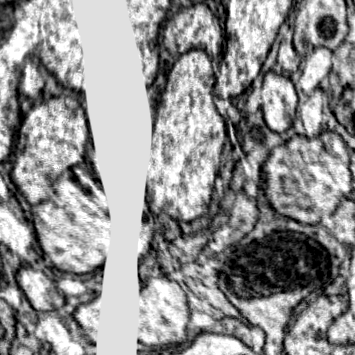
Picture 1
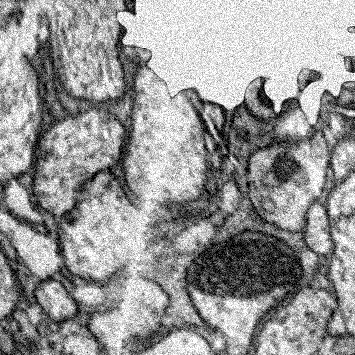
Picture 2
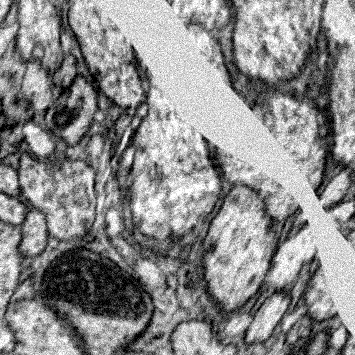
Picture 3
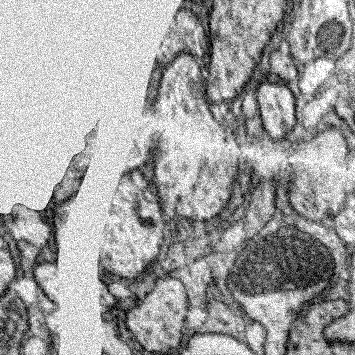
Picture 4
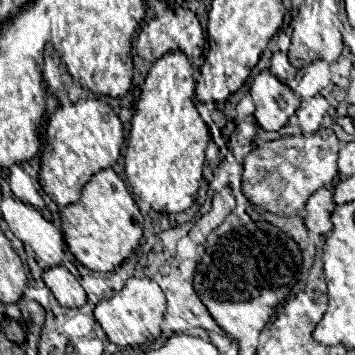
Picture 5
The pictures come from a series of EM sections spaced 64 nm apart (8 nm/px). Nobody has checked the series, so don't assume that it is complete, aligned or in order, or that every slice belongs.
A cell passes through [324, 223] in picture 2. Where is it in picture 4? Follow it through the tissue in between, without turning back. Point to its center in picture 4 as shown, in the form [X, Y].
[346, 223]

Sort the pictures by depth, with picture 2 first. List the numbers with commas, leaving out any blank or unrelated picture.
2, 3, 5, 1, 4

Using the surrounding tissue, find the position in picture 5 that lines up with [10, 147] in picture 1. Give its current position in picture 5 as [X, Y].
[40, 148]

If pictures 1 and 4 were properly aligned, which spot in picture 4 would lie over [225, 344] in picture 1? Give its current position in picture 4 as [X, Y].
[218, 344]

